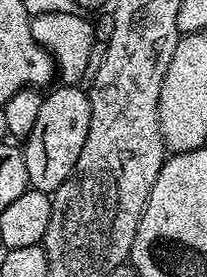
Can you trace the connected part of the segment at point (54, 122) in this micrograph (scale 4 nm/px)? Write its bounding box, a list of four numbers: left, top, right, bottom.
[21,86,91,194]

